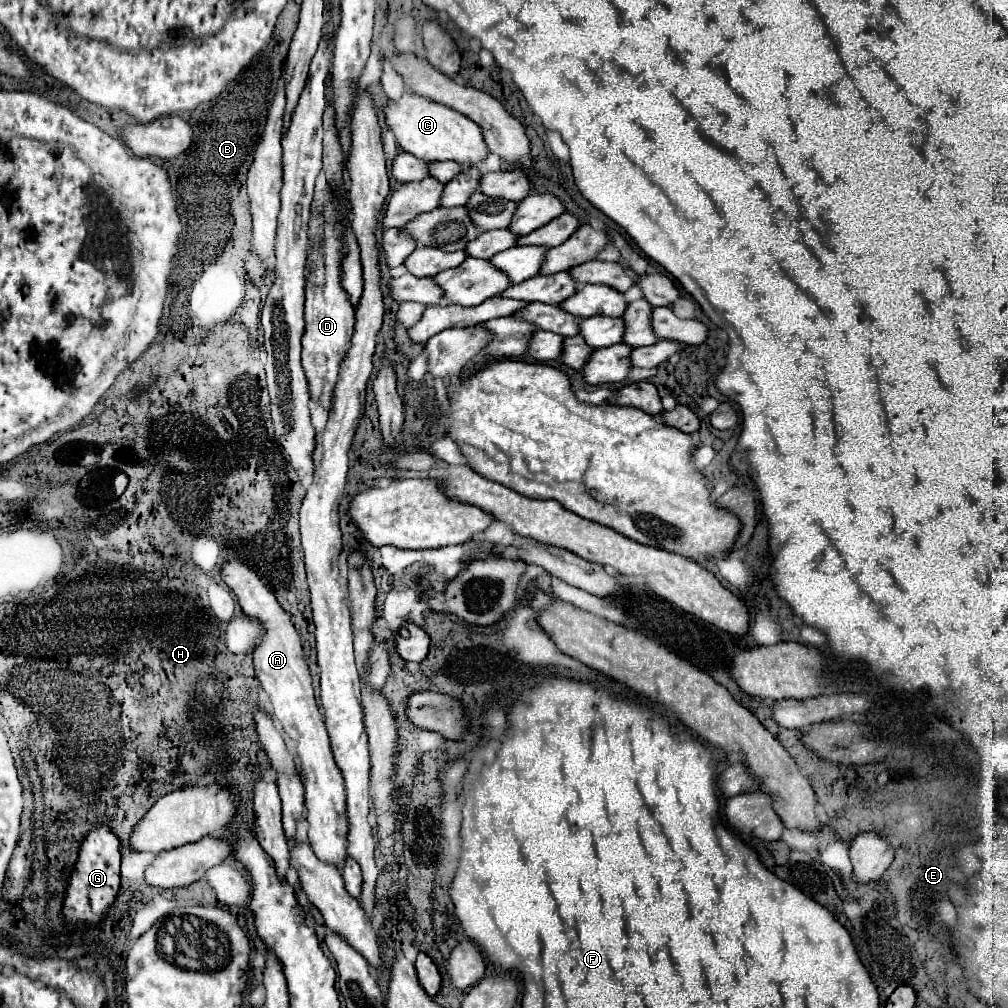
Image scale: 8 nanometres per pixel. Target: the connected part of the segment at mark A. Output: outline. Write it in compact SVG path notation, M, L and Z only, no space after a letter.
M230 558L220 570L220 578L236 594L242 612L248 618L262 622L264 626L262 642L254 650L254 670L262 688L270 696L274 718L280 722L284 732L296 742L296 752L300 758L300 774L306 788L306 810L310 824L308 840L320 860L342 868L346 858L346 834L348 834L344 780L332 758L328 732L324 728L324 716L320 714L314 698L312 676L302 652L300 634L296 632L290 614L284 612L276 596L260 582L258 574L250 570L244 562L240 562L238 558Z

